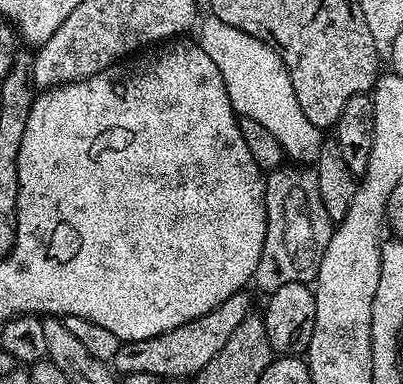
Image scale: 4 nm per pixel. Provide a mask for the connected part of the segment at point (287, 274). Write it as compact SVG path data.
M282 165L278 169L270 170L264 180L266 191L266 235L262 247L261 260L257 263L257 271L253 278L255 287L259 287L264 294L270 295L278 287L288 283L314 282L317 271L320 270L321 260L325 257L325 250L329 239L334 233L334 222L329 219L328 211L321 202L317 177L314 168L305 165Z

